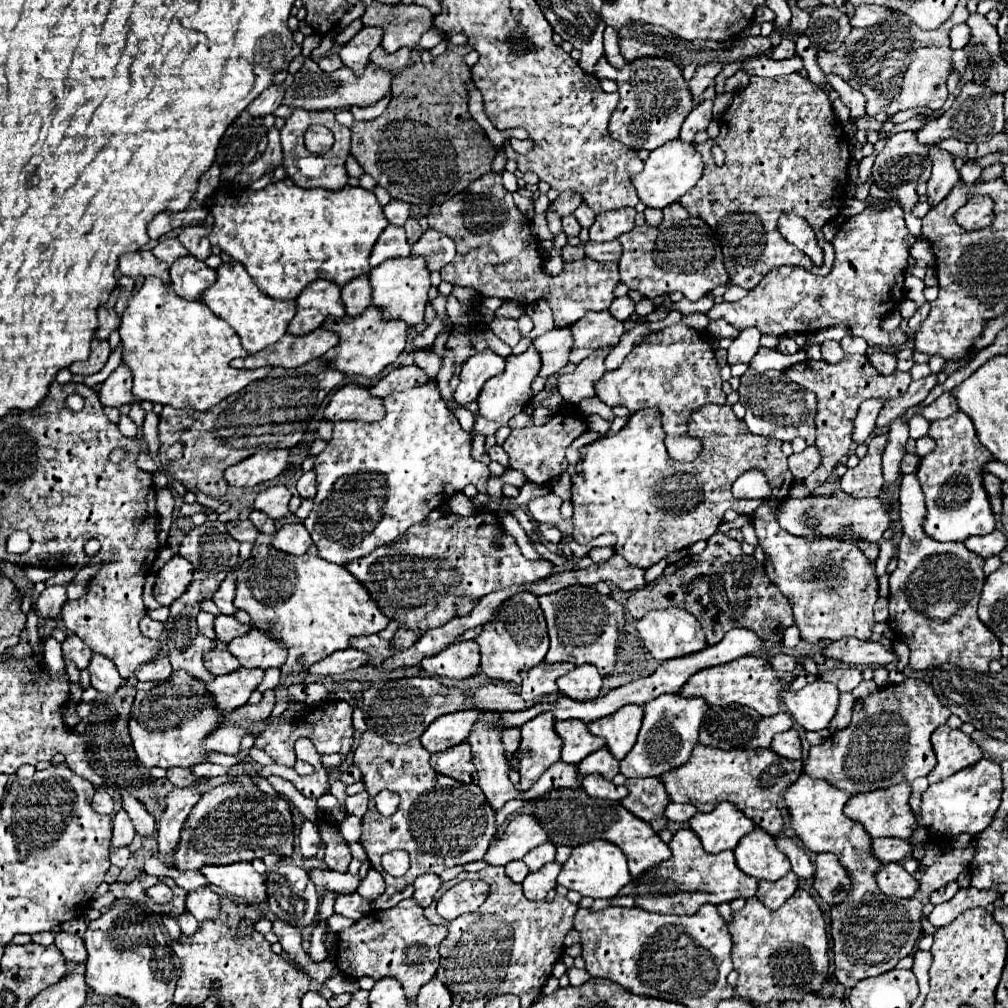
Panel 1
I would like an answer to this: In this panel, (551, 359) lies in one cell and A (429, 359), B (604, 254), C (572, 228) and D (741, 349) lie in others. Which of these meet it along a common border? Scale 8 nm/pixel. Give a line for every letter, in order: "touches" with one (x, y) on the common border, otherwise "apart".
A: apart
B: apart
C: apart
D: apart

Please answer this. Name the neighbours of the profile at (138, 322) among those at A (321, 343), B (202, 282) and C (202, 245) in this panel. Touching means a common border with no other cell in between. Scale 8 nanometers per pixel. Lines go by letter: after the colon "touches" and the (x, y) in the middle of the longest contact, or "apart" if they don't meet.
A: touches (246, 368)
B: touches (180, 295)
C: apart

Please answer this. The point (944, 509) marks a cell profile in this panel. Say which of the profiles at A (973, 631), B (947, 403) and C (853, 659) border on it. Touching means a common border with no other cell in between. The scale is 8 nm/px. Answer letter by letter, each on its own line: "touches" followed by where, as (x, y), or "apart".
A: touches (924, 517)
B: touches (945, 417)
C: apart

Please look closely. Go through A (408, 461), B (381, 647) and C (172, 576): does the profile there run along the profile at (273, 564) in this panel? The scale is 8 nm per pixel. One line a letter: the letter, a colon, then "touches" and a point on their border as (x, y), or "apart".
A: touches (330, 561)
B: touches (361, 636)
C: apart

